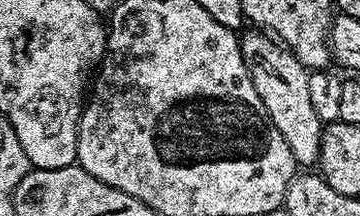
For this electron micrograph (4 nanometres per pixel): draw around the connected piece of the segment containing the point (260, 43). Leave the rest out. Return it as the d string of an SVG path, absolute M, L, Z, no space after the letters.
M263 29L248 30L239 36L239 41L246 69L254 81L254 89L258 89L258 97L262 97L266 113L270 113L270 121L274 121L274 129L278 129L286 145L290 145L290 153L294 153L296 164L304 169L311 168L308 167L311 163L313 166L320 161L322 124L310 102L309 68L304 67L302 61L298 61L298 57L294 57L294 53L269 32Z

